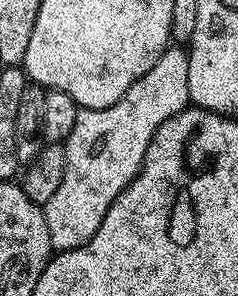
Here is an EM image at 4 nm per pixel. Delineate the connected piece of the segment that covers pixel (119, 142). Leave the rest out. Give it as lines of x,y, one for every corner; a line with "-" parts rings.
169,47
164,54
110,107
81,108
63,147
66,151
66,175
58,191
43,205
46,227
50,231
53,250
77,249
102,227
106,211
118,195
133,181
146,159
146,147
154,139
154,131
166,119
189,108
188,55
183,48

